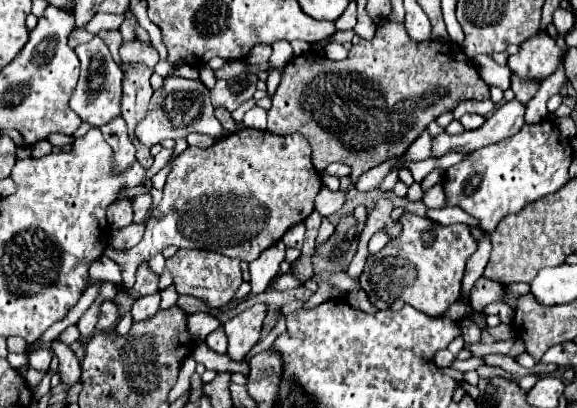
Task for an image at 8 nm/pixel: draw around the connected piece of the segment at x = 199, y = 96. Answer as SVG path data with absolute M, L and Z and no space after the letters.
M168 76L160 90L154 90L152 100L148 104L148 116L140 120L136 126L134 136L148 148L154 144L160 144L164 138L186 138L190 132L200 132L200 134L210 134L216 138L224 128L220 122L214 118L214 108L210 104L210 90L196 80L184 80L184 78L172 78Z

